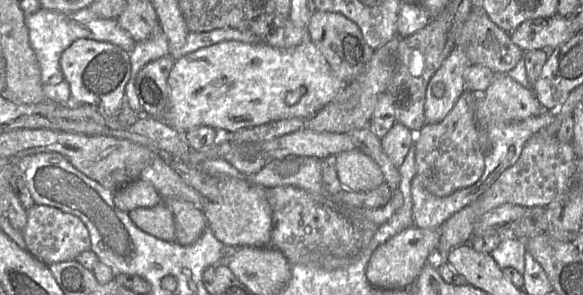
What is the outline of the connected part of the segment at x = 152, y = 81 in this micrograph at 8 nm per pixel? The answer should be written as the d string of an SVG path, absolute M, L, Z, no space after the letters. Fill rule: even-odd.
M169 54L146 64L138 72L135 89L141 106L141 113L163 121L169 108L168 77L177 59Z

